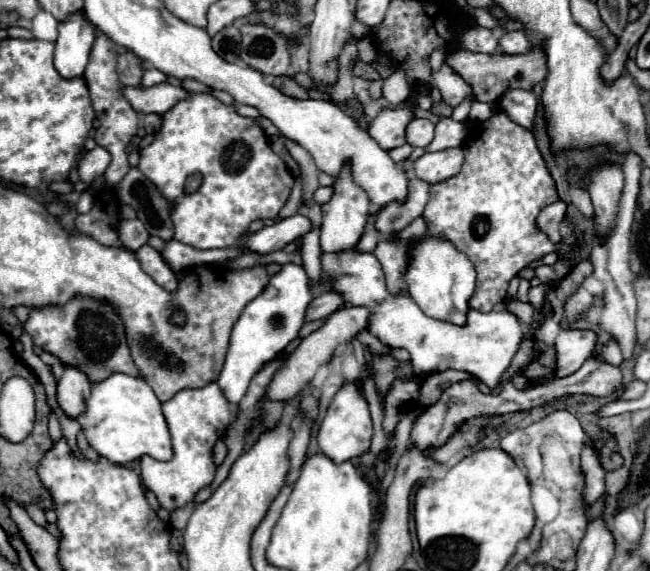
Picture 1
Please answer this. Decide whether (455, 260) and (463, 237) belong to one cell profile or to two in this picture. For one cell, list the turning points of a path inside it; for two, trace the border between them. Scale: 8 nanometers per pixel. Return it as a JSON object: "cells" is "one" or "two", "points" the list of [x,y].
{"cells":"two","points":[[428,234],[439,239],[451,241],[455,247],[463,251],[473,262],[476,269],[476,285],[474,295],[468,302],[470,308]]}

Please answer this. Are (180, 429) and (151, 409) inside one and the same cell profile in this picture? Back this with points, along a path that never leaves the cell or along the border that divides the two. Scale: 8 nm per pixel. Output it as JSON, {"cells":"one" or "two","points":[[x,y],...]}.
{"cells":"two","points":[[138,462],[145,455],[159,461],[172,459],[172,439],[165,416],[163,415],[162,404]]}

